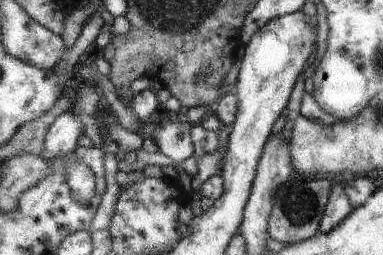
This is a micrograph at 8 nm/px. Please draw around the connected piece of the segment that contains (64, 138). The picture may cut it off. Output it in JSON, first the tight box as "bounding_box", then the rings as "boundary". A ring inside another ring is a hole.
{"bounding_box":[44,110,86,160],"boundary":[[[73,110],[63,113],[52,126],[45,145],[44,159],[55,160],[73,152],[86,133],[86,124]]]}

